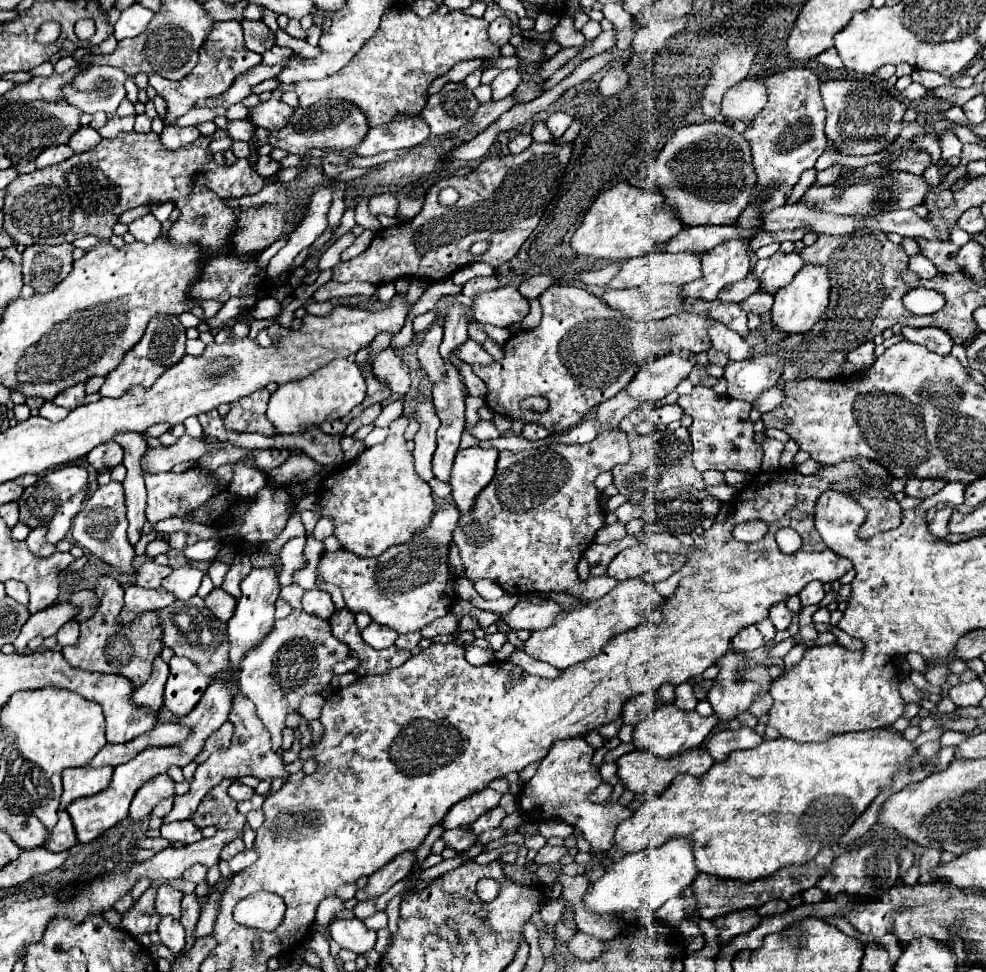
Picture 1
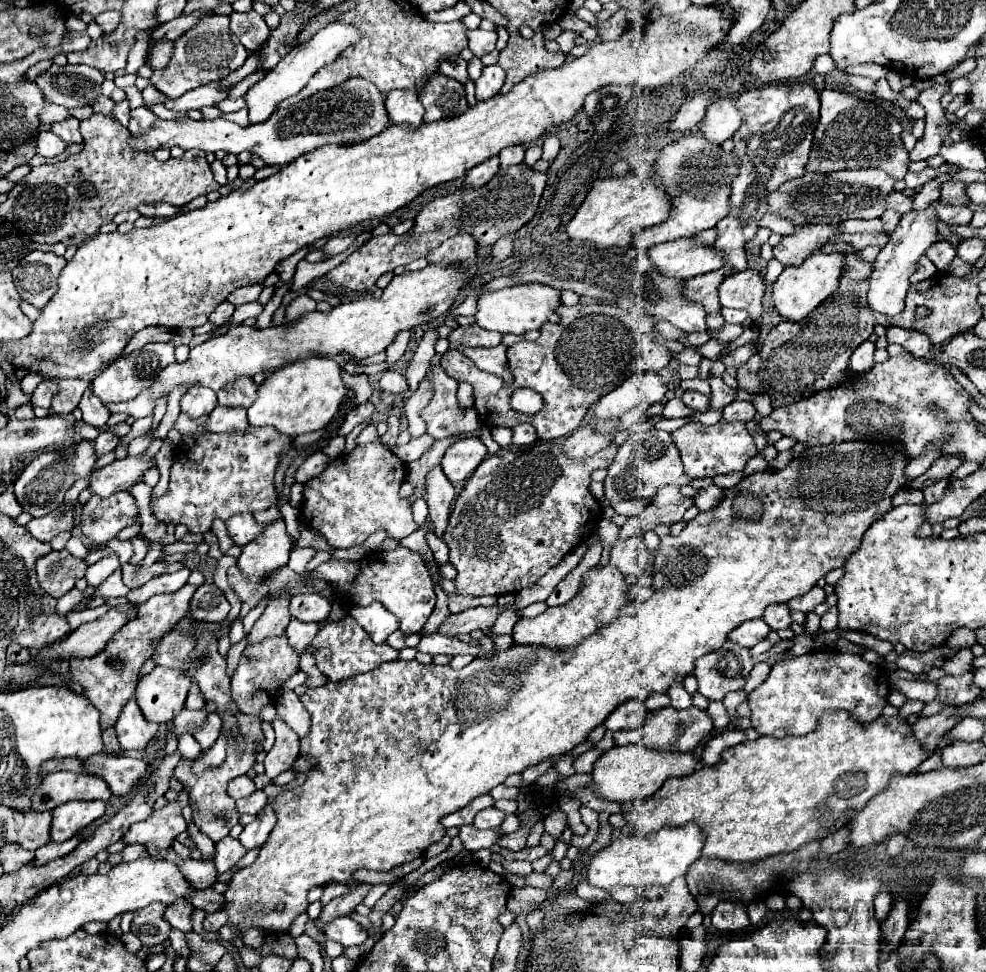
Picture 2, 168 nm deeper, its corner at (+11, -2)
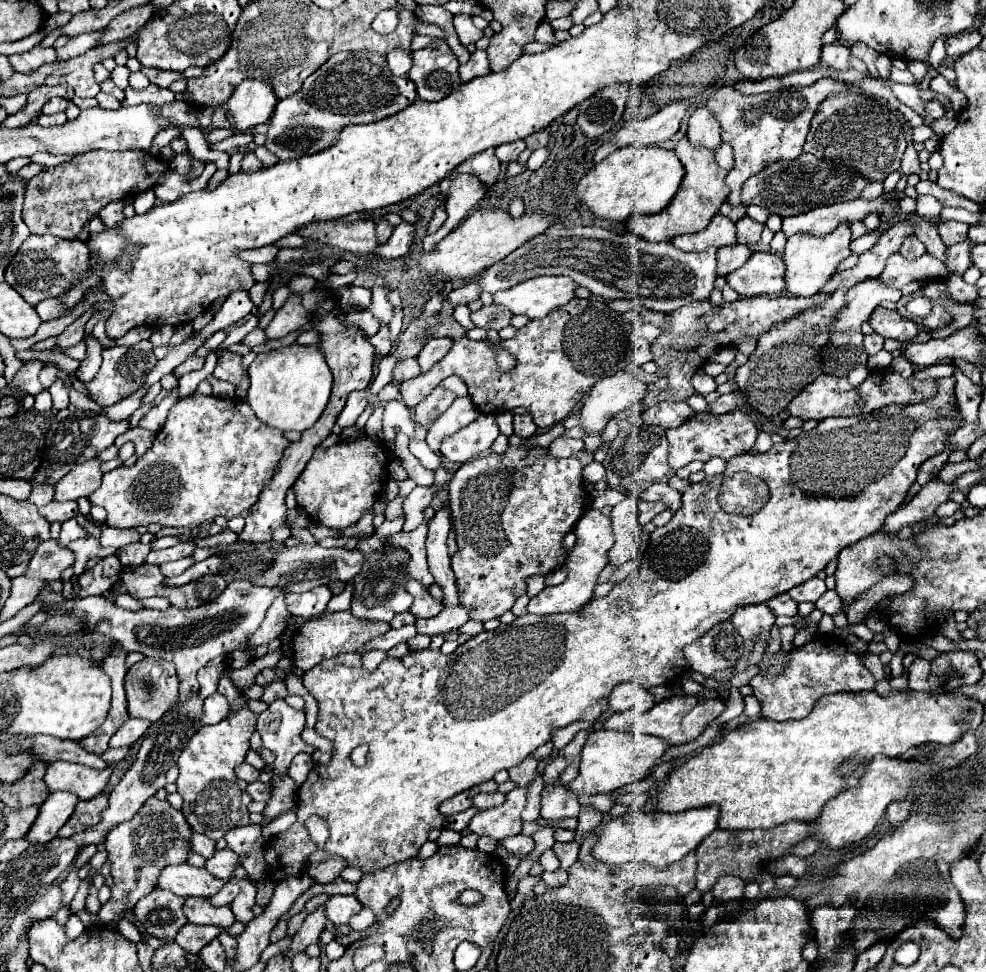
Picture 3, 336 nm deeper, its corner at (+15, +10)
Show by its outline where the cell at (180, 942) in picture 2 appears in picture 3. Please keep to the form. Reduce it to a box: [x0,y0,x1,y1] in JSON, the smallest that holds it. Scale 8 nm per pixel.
[174,923,222,955]

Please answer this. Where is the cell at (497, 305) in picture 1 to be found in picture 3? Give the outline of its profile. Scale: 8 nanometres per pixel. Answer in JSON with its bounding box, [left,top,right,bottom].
[494,277,576,319]

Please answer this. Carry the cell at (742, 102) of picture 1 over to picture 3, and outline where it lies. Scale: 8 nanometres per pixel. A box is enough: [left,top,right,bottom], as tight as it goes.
[688,107,720,151]

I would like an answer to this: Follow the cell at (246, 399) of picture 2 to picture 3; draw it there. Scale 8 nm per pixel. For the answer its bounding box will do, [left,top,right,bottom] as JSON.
[212,351,244,385]

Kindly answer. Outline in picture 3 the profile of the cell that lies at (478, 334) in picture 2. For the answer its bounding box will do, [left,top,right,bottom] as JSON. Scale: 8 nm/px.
[472,305,512,331]

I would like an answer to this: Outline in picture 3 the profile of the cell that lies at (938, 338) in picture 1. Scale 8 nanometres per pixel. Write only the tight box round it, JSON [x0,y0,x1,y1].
[868,307,918,341]

